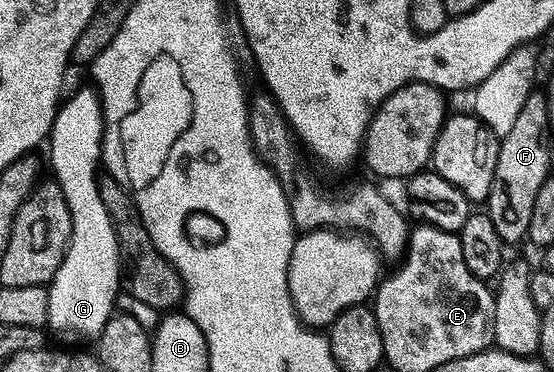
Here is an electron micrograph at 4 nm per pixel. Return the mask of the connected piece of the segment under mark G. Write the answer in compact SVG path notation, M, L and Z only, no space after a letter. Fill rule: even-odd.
M90 87L78 91L68 100L59 107L56 122L50 132L48 149L54 176L60 186L59 193L65 198L69 213L72 214L73 236L65 260L56 278L48 286L47 327L52 334L78 336L92 342L104 332L104 327L115 315L122 292L122 264L114 222L99 192L106 132L102 99Z

